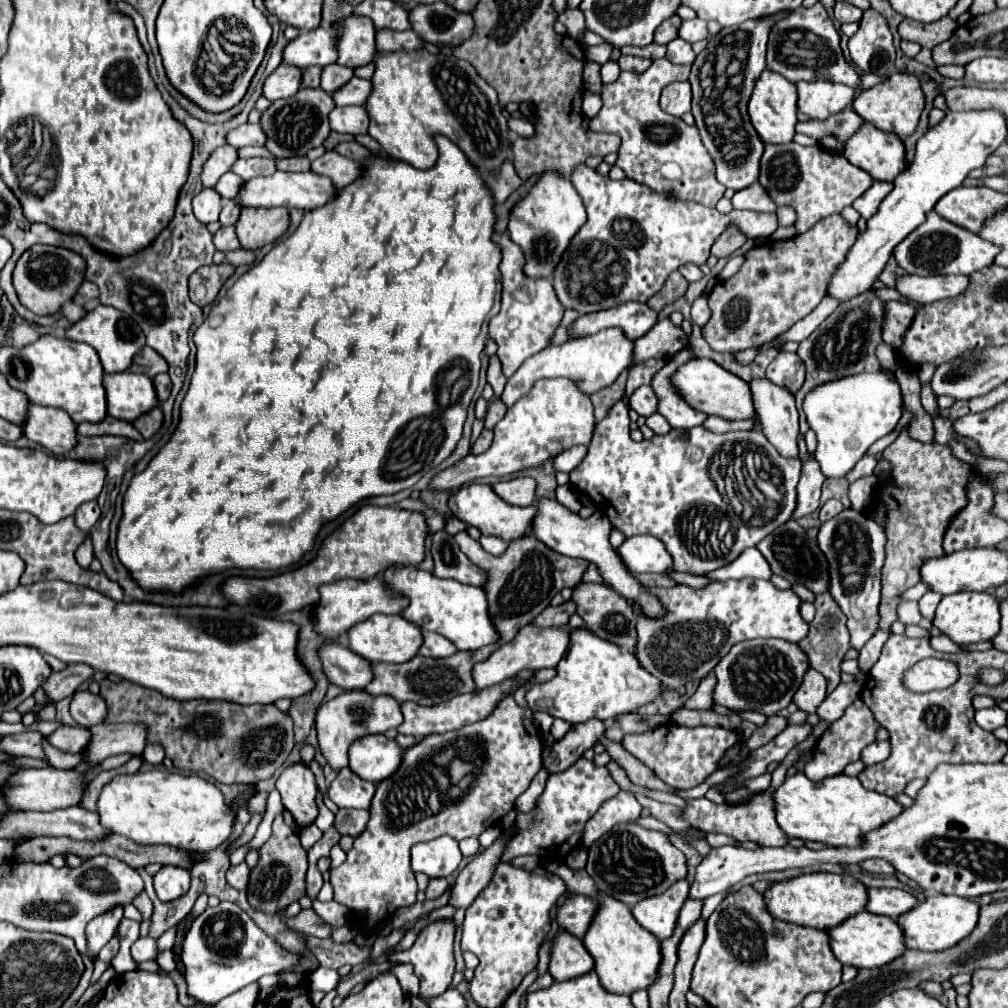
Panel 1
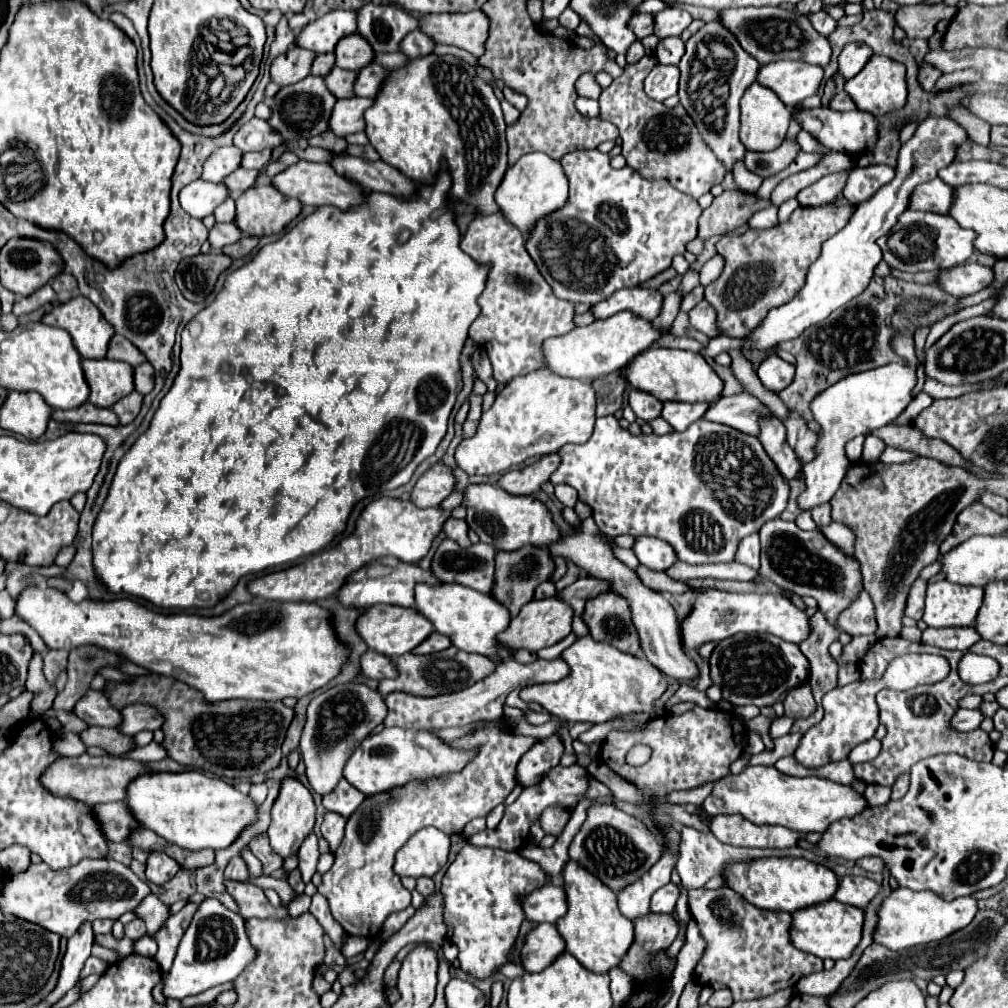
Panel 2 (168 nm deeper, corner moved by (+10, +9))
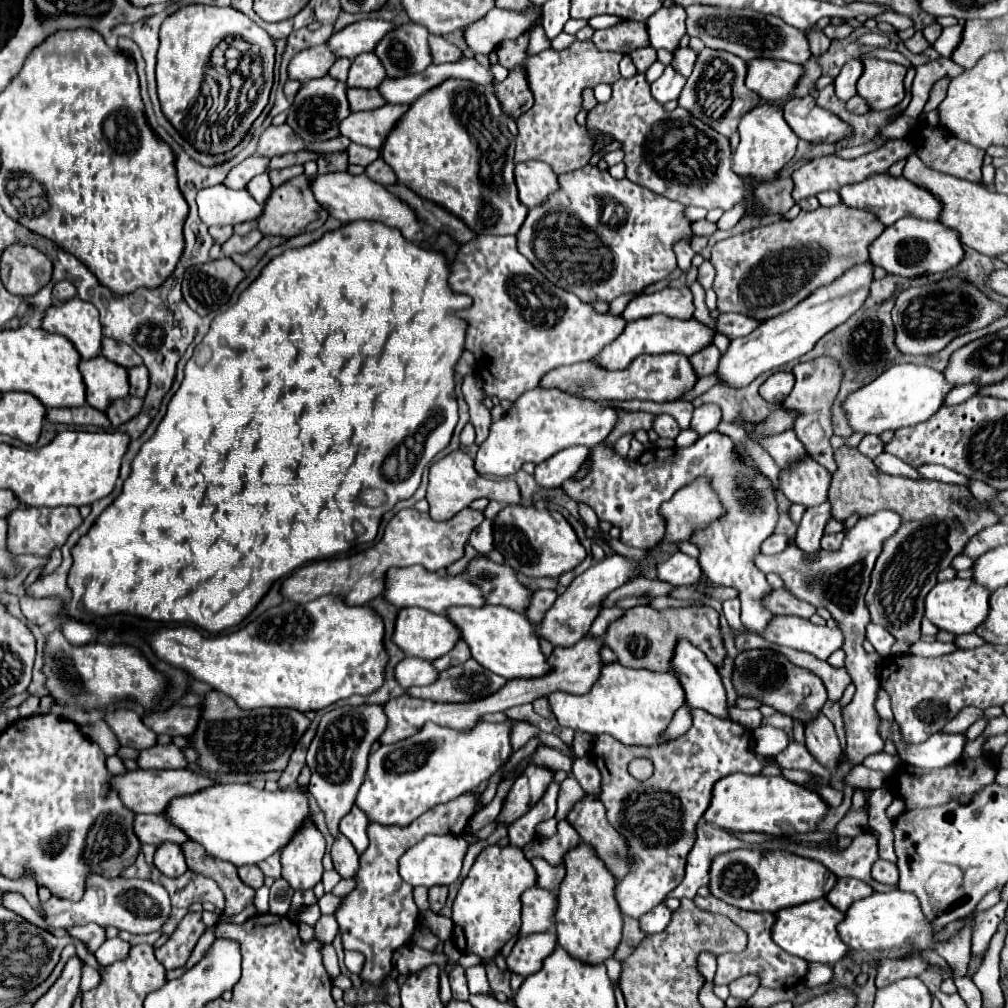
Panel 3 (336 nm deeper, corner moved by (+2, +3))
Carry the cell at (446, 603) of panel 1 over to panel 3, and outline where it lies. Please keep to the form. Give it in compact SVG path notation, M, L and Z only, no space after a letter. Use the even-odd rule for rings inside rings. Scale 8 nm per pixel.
M502 605L486 607L450 607L446 613L460 629L462 639L470 645L472 657L488 671L506 679L536 679L548 675L550 663L540 651L538 637L534 637L534 625L516 611L508 611Z

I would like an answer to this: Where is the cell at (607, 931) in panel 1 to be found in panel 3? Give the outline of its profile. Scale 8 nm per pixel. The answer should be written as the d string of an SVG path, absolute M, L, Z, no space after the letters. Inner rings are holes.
M580 843L564 855L566 875L558 887L556 931L558 943L576 959L584 963L604 963L612 957L622 939L622 913L614 901L614 875L596 857L594 847Z

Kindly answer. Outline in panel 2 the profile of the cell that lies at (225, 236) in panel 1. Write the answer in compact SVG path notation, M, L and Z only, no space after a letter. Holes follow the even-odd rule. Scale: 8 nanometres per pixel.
M216 223L210 229L208 241L212 245L214 251L220 251L224 245L232 245L234 241L238 241L242 237L240 229L236 227L236 223Z

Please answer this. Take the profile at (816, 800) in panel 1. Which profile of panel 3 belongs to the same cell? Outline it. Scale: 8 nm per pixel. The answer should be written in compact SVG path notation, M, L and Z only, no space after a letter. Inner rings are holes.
M732 773L722 777L712 789L710 807L704 813L704 819L710 825L728 829L728 831L758 831L770 835L794 835L816 831L816 825L826 815L828 805L820 799L818 793L804 789L780 775L744 775Z

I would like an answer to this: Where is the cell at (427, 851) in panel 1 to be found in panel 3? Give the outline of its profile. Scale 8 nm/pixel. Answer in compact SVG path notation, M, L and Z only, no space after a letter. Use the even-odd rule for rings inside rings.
M428 835L400 857L400 877L414 887L422 885L430 889L434 885L452 885L460 875L466 851L468 841L462 835Z

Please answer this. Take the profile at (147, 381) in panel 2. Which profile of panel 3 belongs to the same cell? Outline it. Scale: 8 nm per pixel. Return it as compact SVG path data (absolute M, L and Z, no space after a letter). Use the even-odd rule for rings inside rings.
M144 365L130 367L128 369L128 383L130 383L130 395L144 397L148 389L148 371Z

